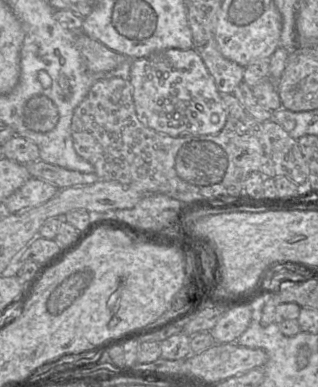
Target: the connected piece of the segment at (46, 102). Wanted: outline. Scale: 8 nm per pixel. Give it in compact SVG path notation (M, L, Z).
M45 95L28 100L24 108L24 124L32 131L46 133L55 128L59 111L54 102Z

